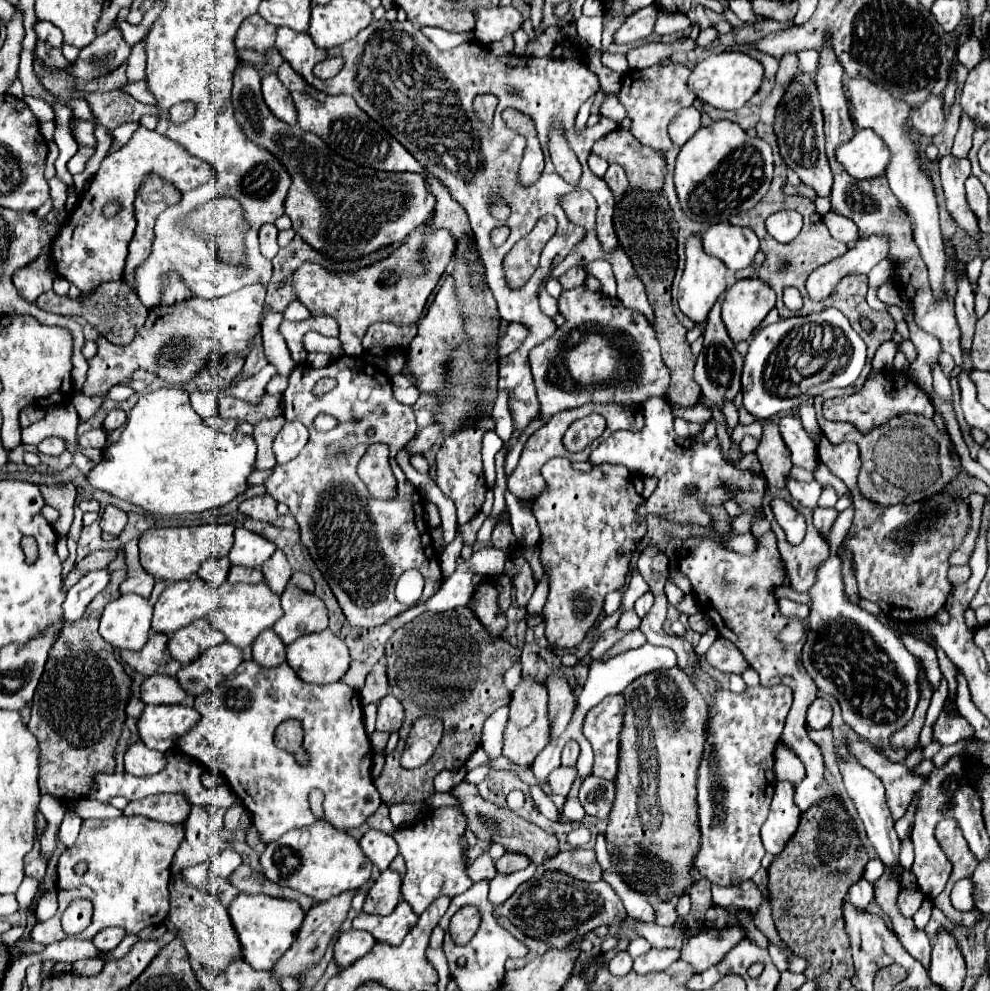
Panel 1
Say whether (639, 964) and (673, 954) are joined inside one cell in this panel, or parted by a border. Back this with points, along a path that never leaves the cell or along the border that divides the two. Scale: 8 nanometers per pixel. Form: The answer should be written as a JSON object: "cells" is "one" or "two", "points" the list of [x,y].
{"cells":"one","points":[[656,962]]}

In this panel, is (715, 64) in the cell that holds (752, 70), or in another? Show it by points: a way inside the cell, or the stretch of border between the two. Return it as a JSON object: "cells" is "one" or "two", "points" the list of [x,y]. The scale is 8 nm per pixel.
{"cells":"one","points":[[734,69]]}

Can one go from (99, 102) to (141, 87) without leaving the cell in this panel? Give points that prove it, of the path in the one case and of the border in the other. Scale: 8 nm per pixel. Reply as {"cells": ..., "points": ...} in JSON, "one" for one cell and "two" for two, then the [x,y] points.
{"cells":"two","points":[[120,90],[124,91],[125,93],[128,93],[129,95],[132,95],[132,97],[134,97],[139,103],[157,106]]}

